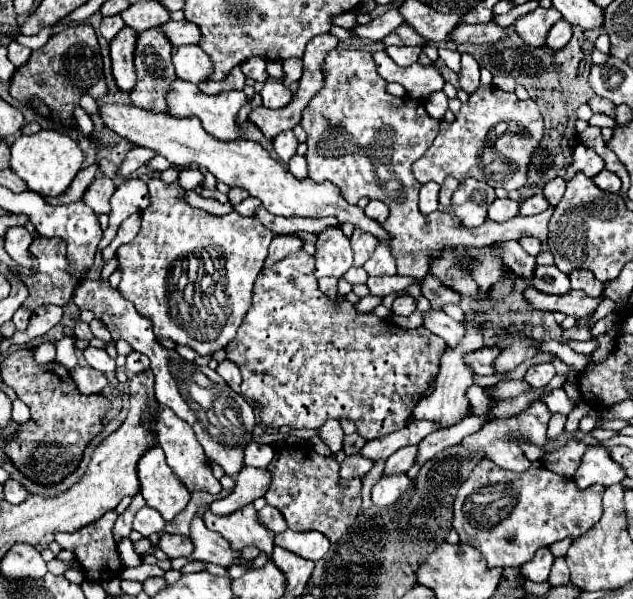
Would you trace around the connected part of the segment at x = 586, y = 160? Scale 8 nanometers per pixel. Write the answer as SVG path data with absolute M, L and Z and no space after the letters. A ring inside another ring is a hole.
M577 143L577 147L573 149L573 161L571 165L567 167L567 175L565 179L571 179L575 177L577 173L583 173L585 177L593 179L597 173L601 173L605 167L603 159L589 147L585 147L583 143Z

